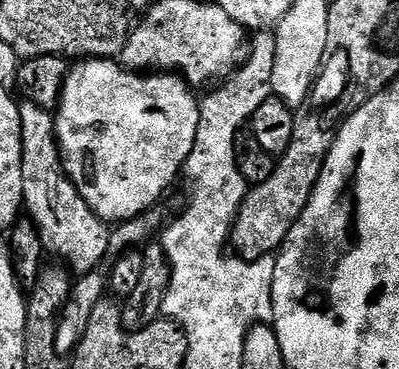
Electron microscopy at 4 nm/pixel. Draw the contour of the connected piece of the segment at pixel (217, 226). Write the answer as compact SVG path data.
M268 31L257 32L253 37L256 38L253 41L251 38L252 54L249 55L248 62L244 66L241 64L223 82L225 85L221 89L214 90L208 98L200 101L198 135L192 153L188 156L188 162L184 164L182 170L185 178L192 177L192 198L189 199L184 214L174 218L168 226L165 224L164 234L158 237L159 244L164 246L172 268L170 291L166 291L164 307L167 316L181 329L186 325L212 325L212 329L200 329L200 333L224 333L224 325L220 325L220 321L244 321L244 329L250 332L253 326L249 325L248 321L253 325L259 325L271 322L272 319L275 256L260 257L256 261L246 261L239 255L228 257L232 224L235 223L236 213L240 210L240 204L244 202L244 197L250 188L248 180L238 171L236 136L251 122L254 111L258 111L258 107L262 107L262 103L266 103L266 99L273 96L272 76L276 38Z

